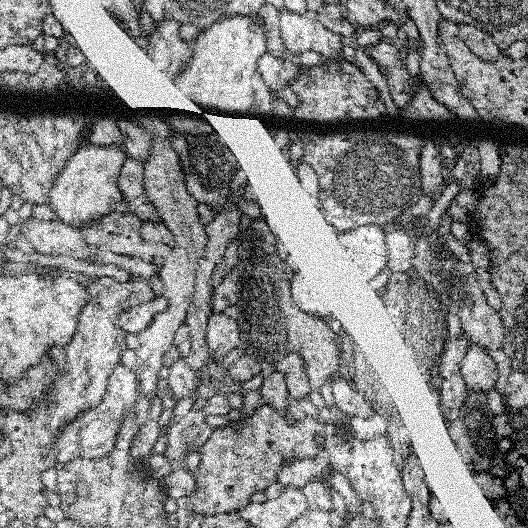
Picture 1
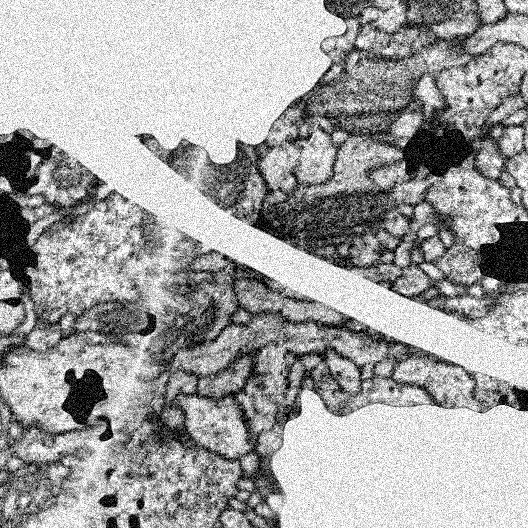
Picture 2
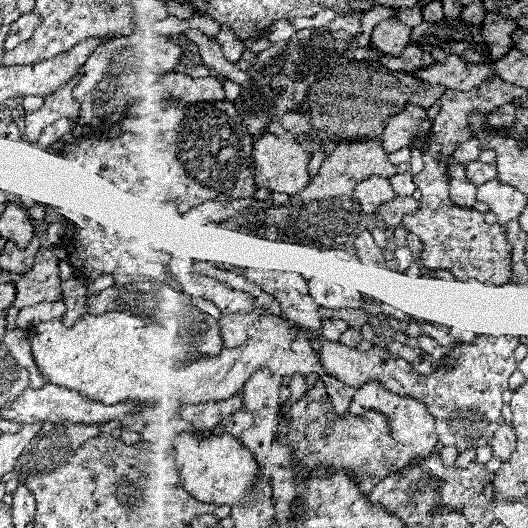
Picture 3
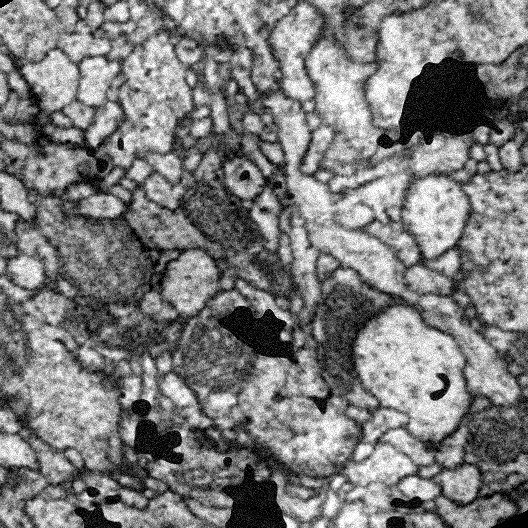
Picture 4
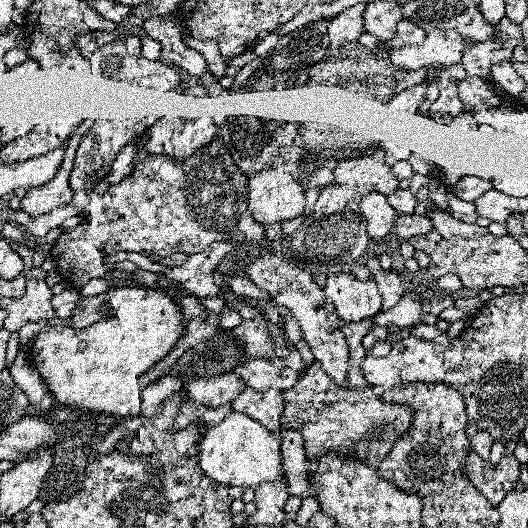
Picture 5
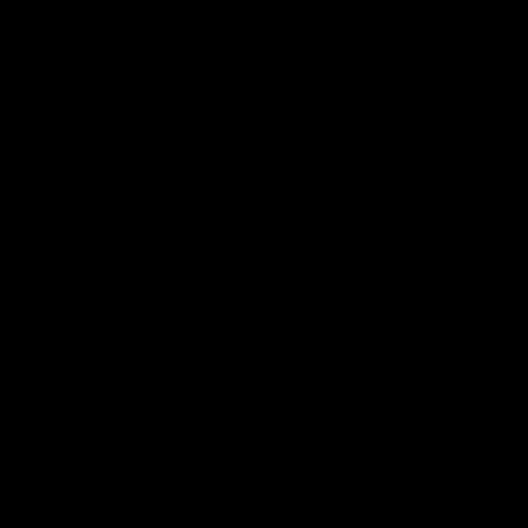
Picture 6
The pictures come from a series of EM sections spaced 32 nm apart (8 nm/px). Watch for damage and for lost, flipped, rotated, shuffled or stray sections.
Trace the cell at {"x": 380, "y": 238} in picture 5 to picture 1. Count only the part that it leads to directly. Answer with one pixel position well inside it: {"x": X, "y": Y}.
{"x": 297, "y": 382}

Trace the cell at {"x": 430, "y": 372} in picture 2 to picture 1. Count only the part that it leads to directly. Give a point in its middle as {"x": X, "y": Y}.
{"x": 93, "y": 435}

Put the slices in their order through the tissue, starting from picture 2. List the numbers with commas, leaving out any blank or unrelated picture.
2, 1, 4, 3, 5

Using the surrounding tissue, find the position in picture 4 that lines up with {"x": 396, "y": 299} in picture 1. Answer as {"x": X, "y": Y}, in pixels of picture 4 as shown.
{"x": 130, "y": 276}

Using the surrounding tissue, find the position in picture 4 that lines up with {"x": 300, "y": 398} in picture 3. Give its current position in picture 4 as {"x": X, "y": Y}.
{"x": 340, "y": 175}

